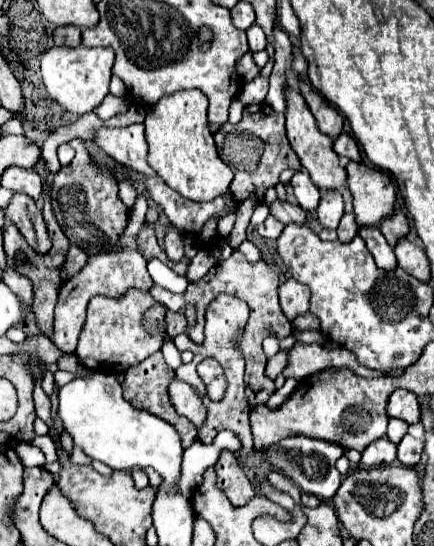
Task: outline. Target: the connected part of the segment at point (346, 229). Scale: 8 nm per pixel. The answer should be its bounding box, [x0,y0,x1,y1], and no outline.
[338,214,358,242]

